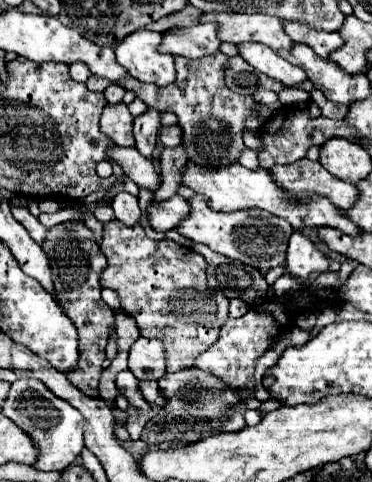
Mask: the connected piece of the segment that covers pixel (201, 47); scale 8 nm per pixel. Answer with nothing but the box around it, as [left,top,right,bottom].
[162,23,220,59]

